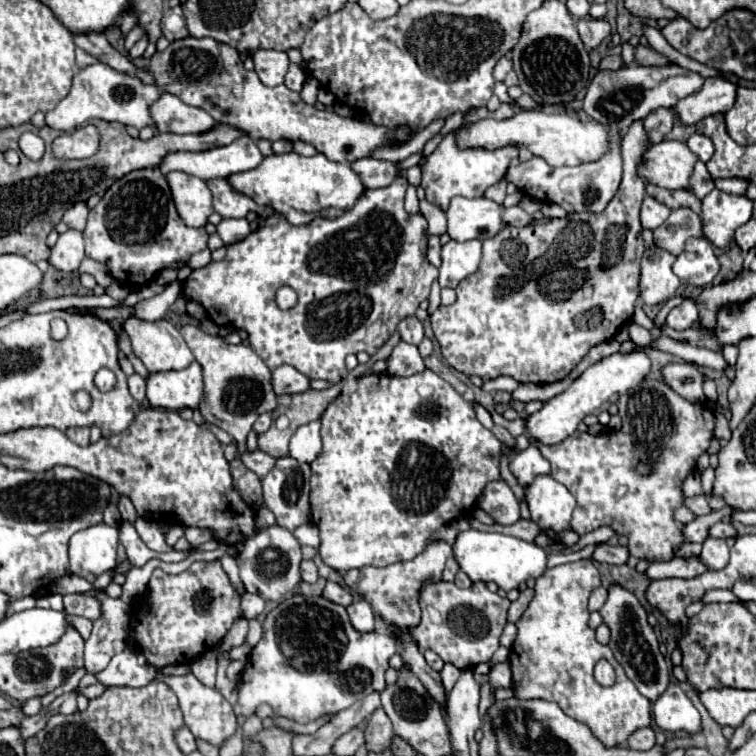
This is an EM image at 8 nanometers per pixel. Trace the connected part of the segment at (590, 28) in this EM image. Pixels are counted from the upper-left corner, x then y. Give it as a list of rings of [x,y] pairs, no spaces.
[[[583,17],[577,21],[577,29],[581,35],[581,41],[585,43],[587,49],[595,49],[601,45],[601,41],[611,35],[611,23],[607,21],[597,21],[593,17]]]

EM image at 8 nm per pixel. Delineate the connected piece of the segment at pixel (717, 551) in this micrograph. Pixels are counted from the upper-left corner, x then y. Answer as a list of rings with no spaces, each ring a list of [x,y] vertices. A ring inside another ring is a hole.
[[[707,537],[703,541],[703,551],[699,555],[699,561],[711,569],[711,571],[719,571],[729,563],[729,547],[723,539],[715,539],[715,537]]]

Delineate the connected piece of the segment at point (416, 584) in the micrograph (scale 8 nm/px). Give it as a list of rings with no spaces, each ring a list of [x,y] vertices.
[[[431,541],[427,545],[427,549],[411,561],[399,561],[399,563],[393,563],[391,567],[383,567],[383,569],[379,569],[379,567],[351,569],[343,575],[343,579],[345,579],[347,587],[351,587],[359,595],[363,595],[363,599],[369,601],[373,605],[375,613],[383,615],[383,619],[387,619],[387,623],[395,623],[395,627],[407,627],[407,631],[409,631],[409,629],[419,625],[419,615],[421,615],[419,591],[427,583],[441,581],[445,561],[451,555],[453,555],[453,549],[449,543]]]

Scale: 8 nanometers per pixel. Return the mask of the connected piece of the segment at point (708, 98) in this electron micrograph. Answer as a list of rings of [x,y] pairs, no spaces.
[[[705,79],[701,91],[679,99],[673,105],[673,111],[681,125],[697,125],[707,115],[727,113],[733,107],[737,95],[737,83],[725,79]]]

